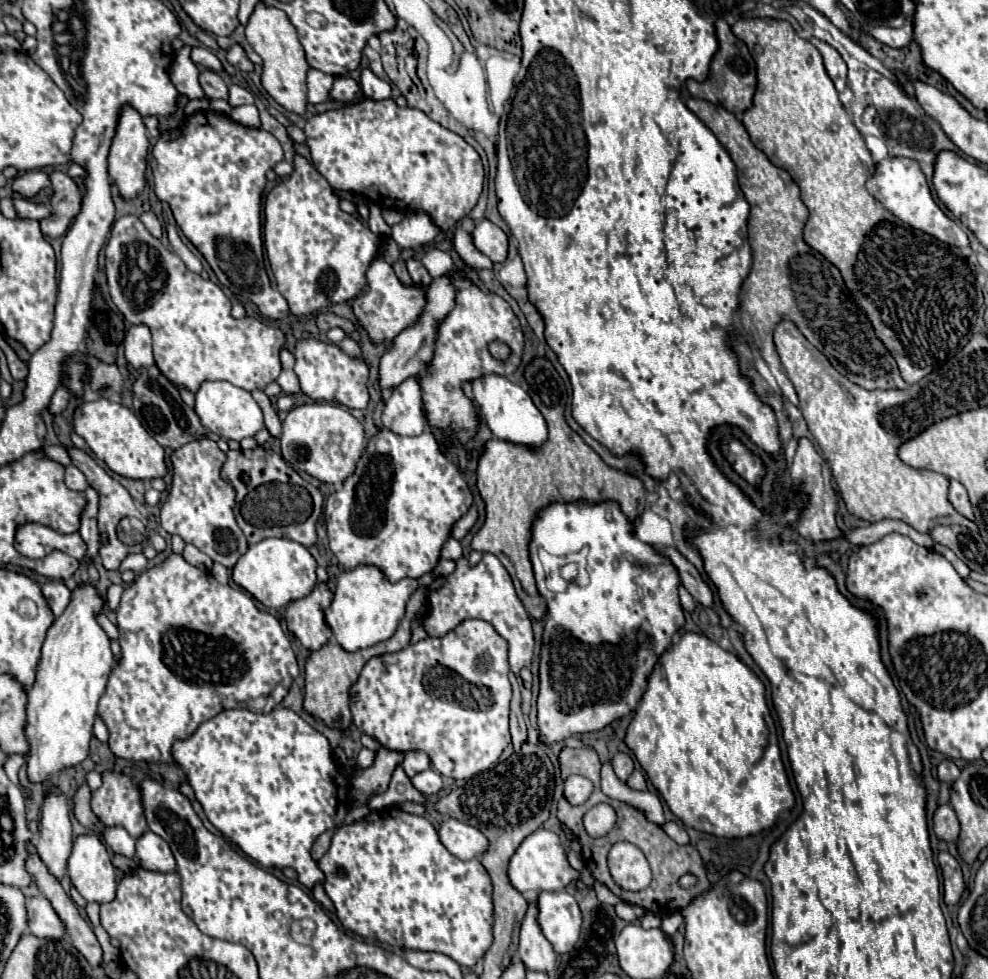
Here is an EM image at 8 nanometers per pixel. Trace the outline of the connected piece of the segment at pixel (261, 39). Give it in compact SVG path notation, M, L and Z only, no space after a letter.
M258 1L246 27L248 45L262 57L262 85L264 89L286 109L294 113L304 113L306 109L306 73L310 69L304 49L296 37L296 27L288 21L288 15L282 9L270 7L264 1Z

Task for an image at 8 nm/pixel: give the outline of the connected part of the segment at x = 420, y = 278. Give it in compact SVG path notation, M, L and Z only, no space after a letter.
M408 259L406 265L408 265L410 277L412 277L414 283L418 283L418 285L430 285L430 283L432 283L432 277L428 275L426 267L424 267L418 259Z

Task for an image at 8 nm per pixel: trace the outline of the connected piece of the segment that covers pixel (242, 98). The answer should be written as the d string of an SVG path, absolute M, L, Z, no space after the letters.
M230 85L230 97L228 97L228 103L232 107L240 107L240 105L252 105L254 103L254 95L238 85Z

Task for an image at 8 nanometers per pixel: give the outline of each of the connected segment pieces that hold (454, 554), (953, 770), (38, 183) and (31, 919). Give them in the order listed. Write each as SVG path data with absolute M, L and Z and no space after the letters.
M450 537L446 543L444 543L444 549L440 551L440 559L452 559L452 561L458 561L462 557L462 547L460 543Z
M950 759L940 761L940 765L938 765L938 779L940 781L954 783L958 775L960 775L960 769L958 769L958 765L954 761L950 761Z
M36 169L36 171L28 171L28 173L20 175L20 177L16 177L16 179L12 181L12 191L16 191L16 193L20 193L22 197L30 199L30 197L34 197L40 189L44 189L44 187L48 187L48 185L50 185L48 173Z
M30 897L28 905L28 929L36 937L60 939L64 935L64 923L54 913L50 901L46 897Z

